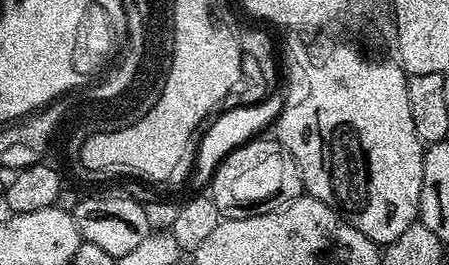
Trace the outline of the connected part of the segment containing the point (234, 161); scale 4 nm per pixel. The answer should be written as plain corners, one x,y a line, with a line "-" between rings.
259,136
233,150
211,178
208,196
223,219
260,216
302,197
302,174
296,160
273,137
266,137

